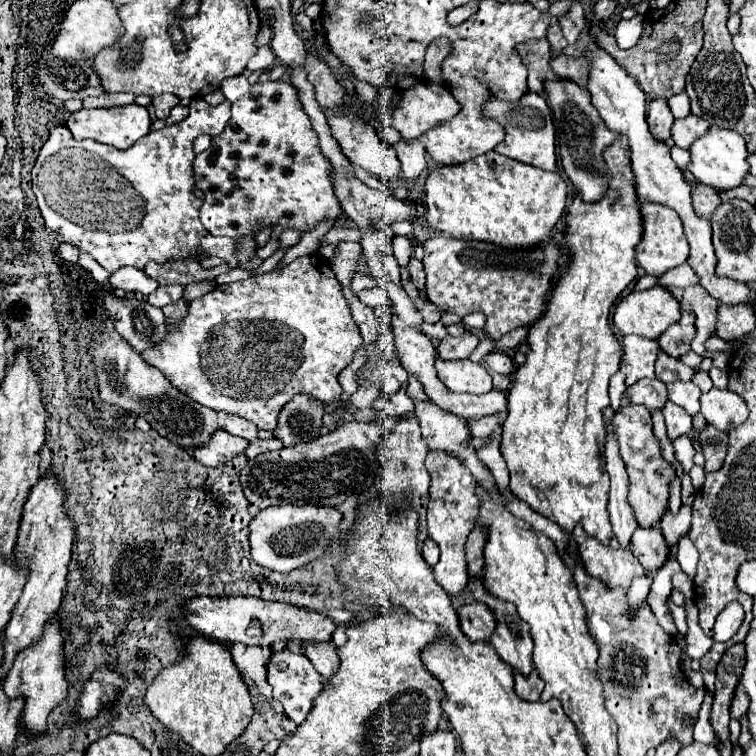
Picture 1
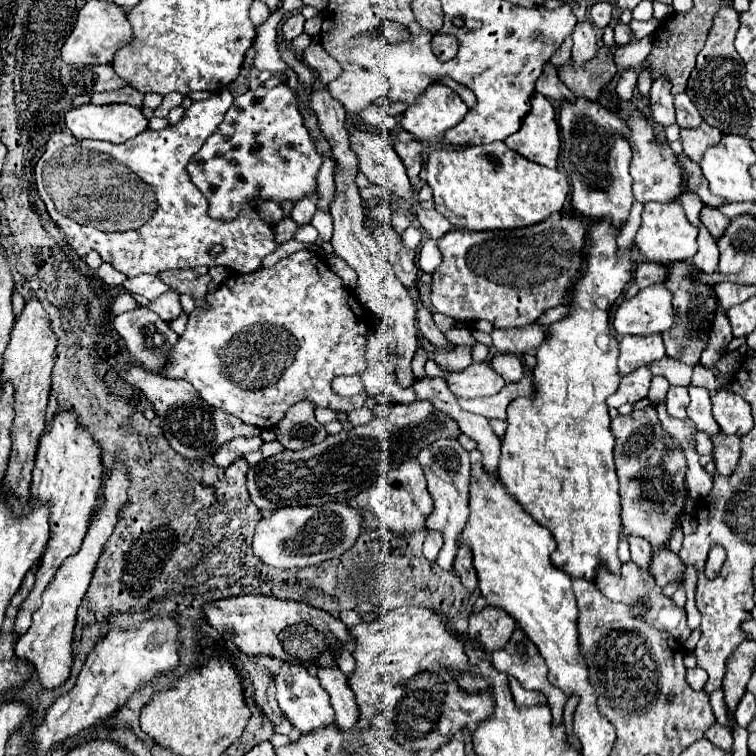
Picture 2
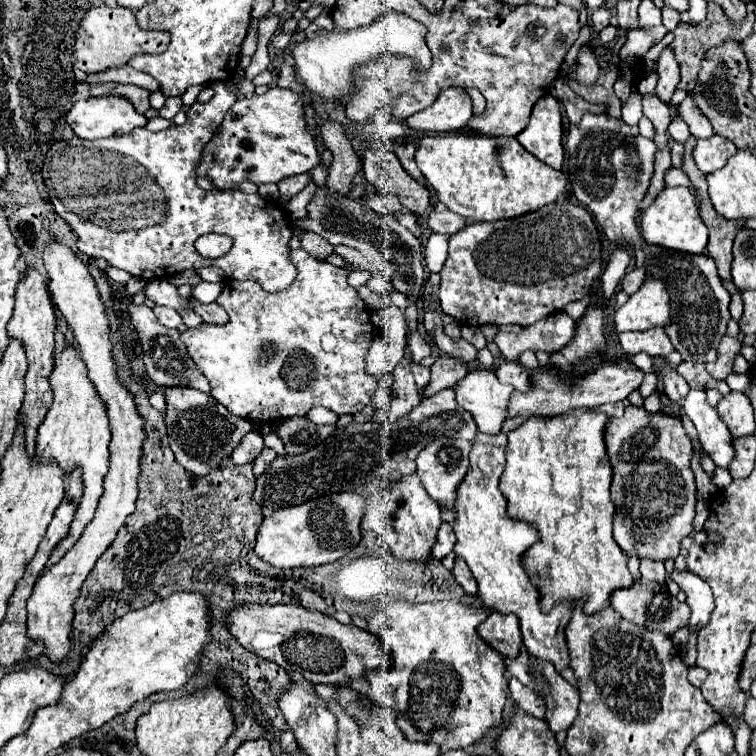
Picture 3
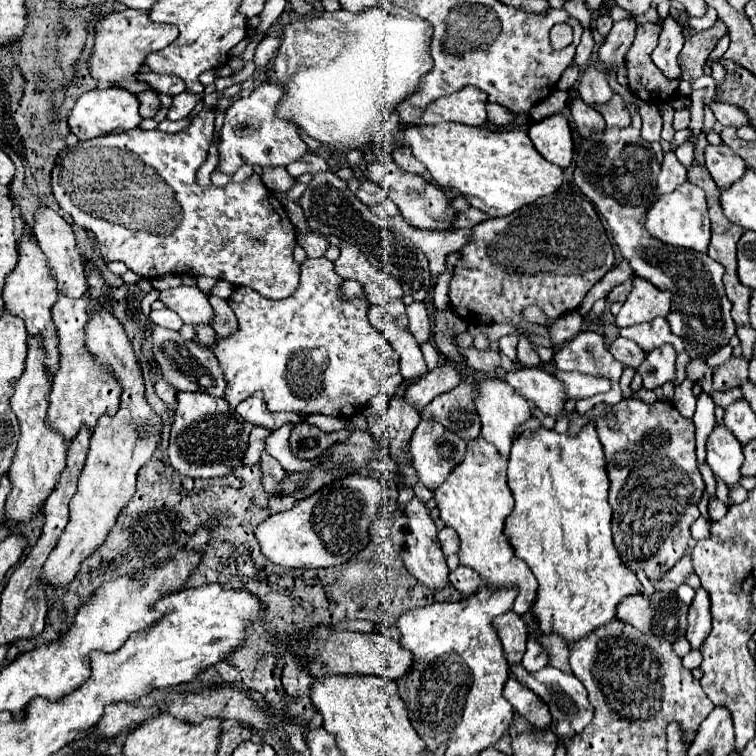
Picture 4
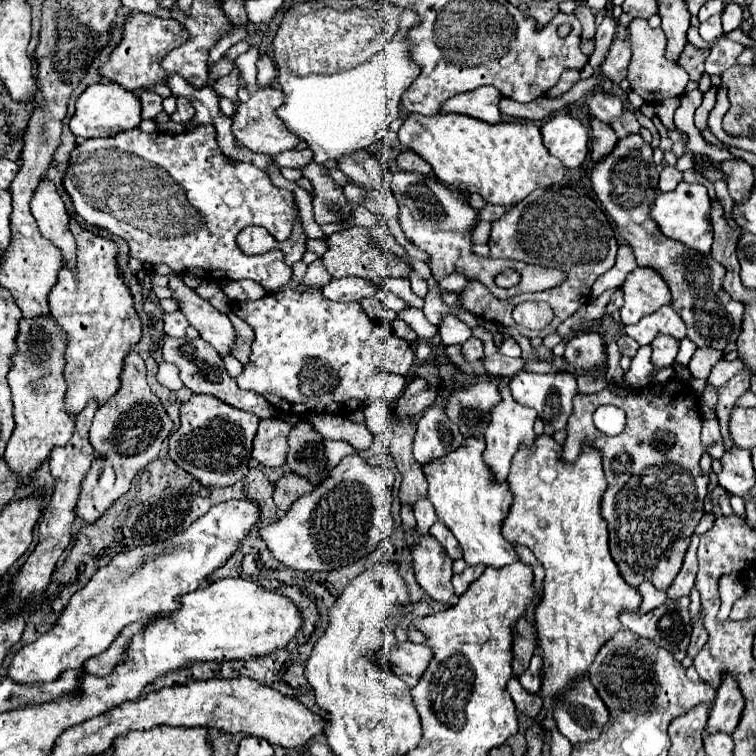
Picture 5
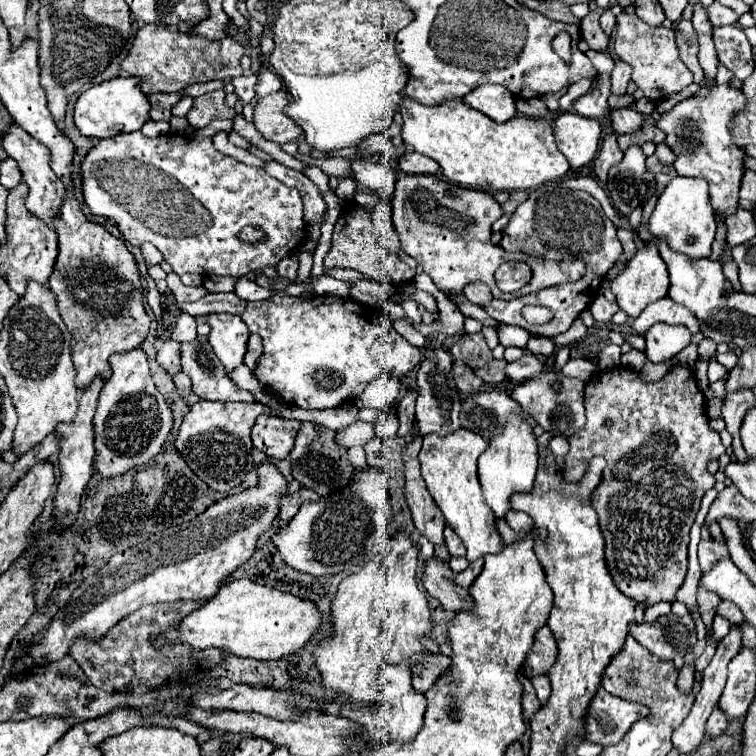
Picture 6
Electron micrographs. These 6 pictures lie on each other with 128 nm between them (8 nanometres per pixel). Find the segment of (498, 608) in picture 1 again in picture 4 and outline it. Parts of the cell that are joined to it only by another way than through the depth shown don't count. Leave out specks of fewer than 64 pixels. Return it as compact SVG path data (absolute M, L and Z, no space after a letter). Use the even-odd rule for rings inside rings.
M512 664L510 672L516 676L516 680L520 684L530 688L534 694L538 694L548 704L550 714L552 714L550 730L558 738L564 740L568 736L574 736L576 732L584 730L584 726L590 724L590 720L592 720L592 706L588 704L588 694L586 694L584 684L580 684L580 680L576 680L574 674L562 672L562 670L554 668L554 666L546 666L546 668L538 670L538 672L528 672L522 664Z

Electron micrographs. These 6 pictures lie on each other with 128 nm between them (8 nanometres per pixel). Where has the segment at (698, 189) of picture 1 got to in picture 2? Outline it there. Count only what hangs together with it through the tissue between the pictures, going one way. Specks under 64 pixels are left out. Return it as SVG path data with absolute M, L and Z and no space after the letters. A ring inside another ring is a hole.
M704 206L700 210L700 220L702 224L710 230L710 234L718 240L724 234L724 228L728 226L728 218L714 206Z

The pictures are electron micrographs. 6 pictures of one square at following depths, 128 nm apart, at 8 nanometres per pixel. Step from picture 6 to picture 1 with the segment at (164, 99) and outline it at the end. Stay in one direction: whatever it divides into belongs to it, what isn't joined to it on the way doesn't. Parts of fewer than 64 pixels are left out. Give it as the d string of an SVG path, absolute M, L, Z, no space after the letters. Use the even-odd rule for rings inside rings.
M104 92L102 96L82 100L84 108L110 108L110 106L126 106L126 104L134 104L134 94L130 94L130 92L128 94Z

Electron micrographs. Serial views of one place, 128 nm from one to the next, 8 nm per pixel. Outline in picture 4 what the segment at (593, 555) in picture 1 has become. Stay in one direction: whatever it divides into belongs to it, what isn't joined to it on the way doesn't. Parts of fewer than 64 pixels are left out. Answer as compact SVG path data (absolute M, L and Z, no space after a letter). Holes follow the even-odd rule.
M654 592L650 598L632 594L616 606L616 618L668 642L686 634L686 614L688 606L674 592Z

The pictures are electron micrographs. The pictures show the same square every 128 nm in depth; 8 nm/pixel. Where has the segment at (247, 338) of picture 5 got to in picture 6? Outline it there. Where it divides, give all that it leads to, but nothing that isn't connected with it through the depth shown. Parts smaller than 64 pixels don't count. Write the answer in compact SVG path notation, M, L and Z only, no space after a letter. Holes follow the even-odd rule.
M250 334L250 338L248 338L248 350L246 350L246 354L244 354L244 364L246 364L250 370L256 368L260 354L262 354L262 340L260 340L260 336Z

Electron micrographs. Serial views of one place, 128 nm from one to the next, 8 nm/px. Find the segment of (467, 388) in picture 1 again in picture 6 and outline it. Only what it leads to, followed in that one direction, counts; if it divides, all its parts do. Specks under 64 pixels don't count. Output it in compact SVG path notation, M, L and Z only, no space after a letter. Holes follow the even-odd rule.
M512 414L504 424L504 428L490 440L488 450L478 458L478 476L484 490L484 498L498 518L504 518L504 514L510 510L512 494L532 490L536 470L538 470L538 444L532 434L532 426L524 416Z

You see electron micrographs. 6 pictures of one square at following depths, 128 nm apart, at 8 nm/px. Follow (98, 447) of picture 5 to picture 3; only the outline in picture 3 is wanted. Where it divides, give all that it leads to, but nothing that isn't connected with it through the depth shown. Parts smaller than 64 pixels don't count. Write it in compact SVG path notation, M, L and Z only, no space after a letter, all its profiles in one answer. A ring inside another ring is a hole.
M50 242L44 252L44 262L46 270L50 276L50 292L52 298L66 318L70 330L74 332L74 338L78 342L82 360L86 362L88 368L88 378L96 386L100 398L106 404L108 410L108 420L112 428L112 440L110 440L110 466L108 474L104 476L104 494L100 498L100 504L96 508L96 516L88 526L84 528L80 540L74 544L74 548L58 562L54 564L44 576L36 580L34 592L28 598L28 636L32 640L38 640L44 644L44 654L60 664L72 644L70 644L70 632L72 632L72 618L74 618L74 602L80 596L82 584L86 576L92 572L96 560L104 554L104 550L112 544L116 538L116 532L122 526L122 514L132 514L136 496L138 496L138 486L136 486L136 476L140 472L140 458L142 458L142 444L144 444L144 420L140 420L140 414L136 412L134 396L120 386L116 378L116 364L110 354L110 328L108 328L108 318L104 304L100 300L100 294L96 290L94 278L88 274L88 268L84 266L82 260L76 258L76 254L60 244L60 242Z

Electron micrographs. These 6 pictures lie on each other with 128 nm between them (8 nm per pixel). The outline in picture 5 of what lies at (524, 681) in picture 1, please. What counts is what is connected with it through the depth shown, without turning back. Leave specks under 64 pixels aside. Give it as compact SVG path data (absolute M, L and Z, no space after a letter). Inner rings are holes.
M512 676L507 683L507 690L514 700L514 704L518 712L530 716L530 718L538 718L542 702L540 696L528 692L518 680L518 677Z

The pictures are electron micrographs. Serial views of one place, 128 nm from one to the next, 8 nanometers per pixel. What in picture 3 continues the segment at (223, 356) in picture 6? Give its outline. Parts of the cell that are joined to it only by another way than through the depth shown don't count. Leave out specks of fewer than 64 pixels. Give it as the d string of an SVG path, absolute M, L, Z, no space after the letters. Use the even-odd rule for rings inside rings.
M152 280L152 282L146 282L146 288L144 288L144 294L146 298L150 298L152 302L156 304L162 304L162 306L170 306L174 310L192 310L190 306L190 300L188 298L180 298L178 296L178 290L174 284L166 282L166 280Z

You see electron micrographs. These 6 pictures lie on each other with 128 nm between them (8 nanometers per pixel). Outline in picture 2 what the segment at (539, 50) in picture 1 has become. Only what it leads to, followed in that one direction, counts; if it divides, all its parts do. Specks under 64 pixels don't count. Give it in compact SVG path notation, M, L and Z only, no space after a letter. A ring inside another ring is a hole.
M552 62L544 64L544 70L540 78L536 80L536 92L544 94L548 100L574 100L574 94L564 86L564 82L558 78L558 72Z

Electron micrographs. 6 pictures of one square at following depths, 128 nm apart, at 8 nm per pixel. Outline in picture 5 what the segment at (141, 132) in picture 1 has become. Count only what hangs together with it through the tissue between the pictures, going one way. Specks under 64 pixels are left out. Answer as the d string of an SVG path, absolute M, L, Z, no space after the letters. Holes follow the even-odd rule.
M100 82L94 86L88 86L80 98L76 100L76 112L70 118L70 130L74 132L74 136L78 138L104 138L104 136L114 136L118 132L124 130L132 130L138 128L138 124L142 122L140 118L140 100L136 98L136 94L120 88L118 84L112 82Z

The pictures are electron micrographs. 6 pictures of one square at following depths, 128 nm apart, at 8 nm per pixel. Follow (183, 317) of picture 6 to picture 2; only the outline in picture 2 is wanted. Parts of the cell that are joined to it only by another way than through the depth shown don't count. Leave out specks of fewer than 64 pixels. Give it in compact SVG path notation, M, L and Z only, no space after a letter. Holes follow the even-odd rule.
M168 290L168 292L164 292L162 296L158 296L156 300L152 300L152 302L148 304L148 308L150 308L152 312L156 312L160 318L164 318L166 322L170 322L170 320L178 318L180 312L182 312L180 294L178 294L176 290Z

